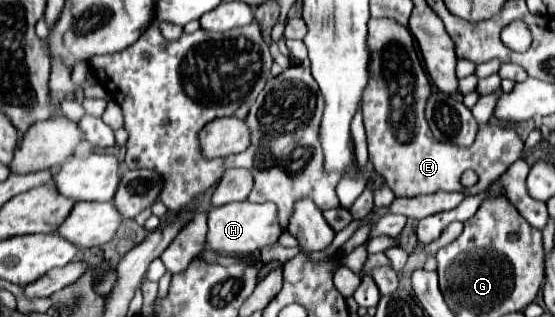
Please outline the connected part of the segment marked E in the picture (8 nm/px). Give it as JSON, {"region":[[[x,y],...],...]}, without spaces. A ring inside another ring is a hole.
{"region":[[[370,18],[368,52],[370,78],[368,90],[364,90],[362,98],[368,152],[376,172],[386,180],[386,186],[396,196],[412,198],[420,194],[434,194],[438,190],[476,196],[484,192],[492,184],[492,180],[500,178],[508,170],[508,166],[520,158],[524,144],[518,134],[510,128],[500,128],[492,124],[478,130],[476,142],[470,148],[460,148],[434,140],[424,118],[424,106],[430,94],[430,78],[422,70],[414,50],[414,38],[404,26],[384,18]],[[466,170],[474,170],[478,174],[478,182],[470,188],[460,184],[460,176]]]}

